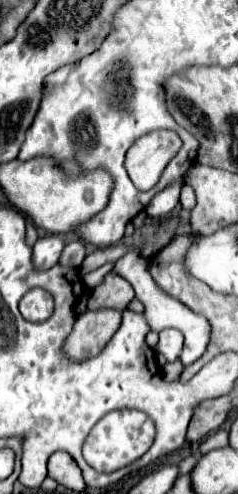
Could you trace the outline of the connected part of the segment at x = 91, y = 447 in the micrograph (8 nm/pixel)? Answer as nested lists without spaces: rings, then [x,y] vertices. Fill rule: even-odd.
[[[113,410],[105,414],[89,432],[83,444],[85,462],[97,472],[115,472],[123,466],[129,466],[141,458],[153,444],[155,424],[153,420],[139,410]]]

